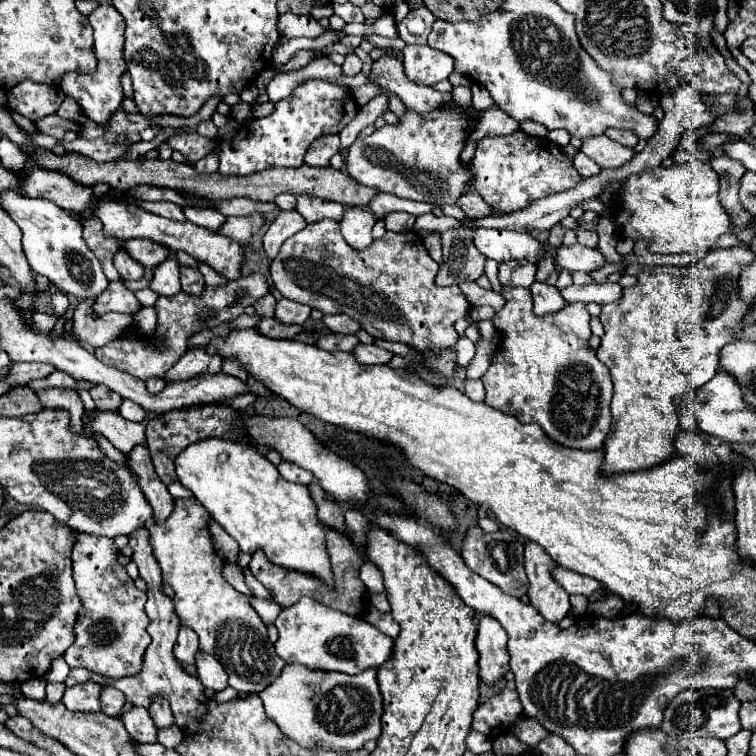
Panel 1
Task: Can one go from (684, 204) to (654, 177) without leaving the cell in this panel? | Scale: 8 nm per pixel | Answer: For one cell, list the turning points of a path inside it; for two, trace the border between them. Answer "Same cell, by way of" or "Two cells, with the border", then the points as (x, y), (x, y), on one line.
Same cell, by way of (662, 173)

